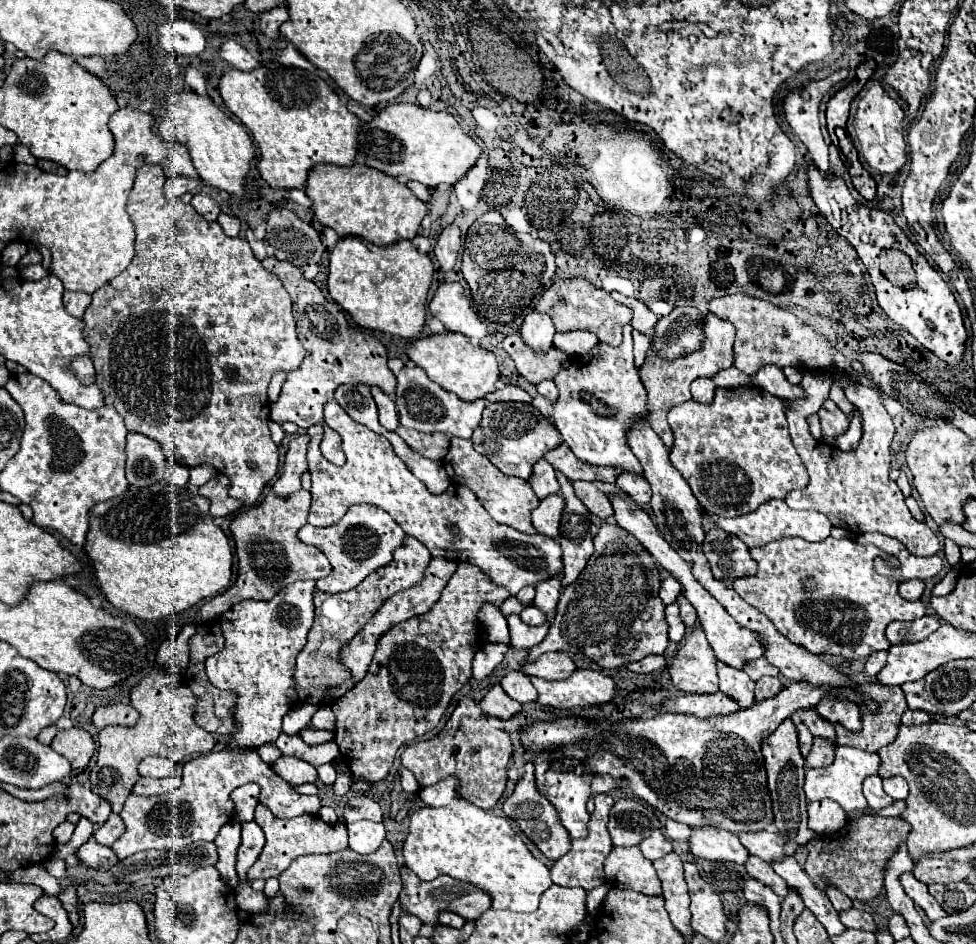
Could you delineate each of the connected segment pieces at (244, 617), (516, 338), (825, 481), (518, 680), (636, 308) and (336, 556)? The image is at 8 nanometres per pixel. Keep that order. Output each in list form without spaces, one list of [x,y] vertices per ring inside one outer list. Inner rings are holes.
[[[297,581],[289,585],[285,591],[279,591],[271,601],[241,601],[225,611],[219,619],[225,647],[217,655],[207,659],[207,677],[217,689],[227,689],[237,693],[237,701],[233,707],[235,733],[227,735],[227,745],[231,749],[237,747],[261,747],[265,743],[273,743],[281,733],[281,719],[289,709],[293,709],[299,701],[295,691],[295,657],[303,649],[307,641],[307,633],[313,625],[313,591],[315,581]]]
[[[509,333],[503,341],[503,349],[509,353],[509,357],[515,361],[517,371],[529,381],[539,383],[543,379],[553,379],[557,371],[563,371],[571,367],[571,357],[555,347],[535,353],[527,343],[523,343],[521,333]]]
[[[803,375],[801,387],[807,393],[807,399],[789,401],[791,407],[787,409],[787,421],[793,445],[809,471],[809,485],[801,491],[791,491],[787,495],[787,505],[791,509],[815,509],[825,513],[835,527],[847,527],[851,533],[861,535],[869,531],[879,531],[889,537],[899,539],[907,549],[917,557],[937,555],[937,535],[925,525],[913,519],[909,513],[903,493],[895,481],[889,477],[889,463],[891,463],[891,439],[895,435],[893,421],[885,407],[881,405],[877,393],[866,385],[851,384],[846,387],[847,399],[857,407],[862,418],[863,434],[859,447],[855,451],[841,451],[833,445],[821,443],[811,437],[807,427],[807,415],[819,411],[821,403],[827,399],[829,393],[829,379],[825,375]]]
[[[511,671],[501,679],[501,687],[505,689],[505,693],[519,701],[519,703],[531,703],[537,701],[537,689],[533,687],[531,679],[521,675],[521,671]]]
[[[613,291],[613,297],[615,297],[615,299],[619,297],[619,299],[617,299],[619,303],[623,303],[623,305],[627,305],[627,307],[633,309],[631,325],[633,325],[637,331],[641,331],[641,333],[649,333],[649,331],[653,329],[653,325],[657,323],[657,315],[651,313],[651,311],[647,309],[645,303],[637,301],[637,299],[633,299],[633,297],[625,297],[625,295],[617,293],[617,291]]]
[[[351,505],[345,517],[331,527],[315,527],[305,525],[299,529],[297,537],[305,545],[317,547],[323,555],[327,555],[333,571],[317,581],[317,587],[325,593],[343,593],[351,587],[357,587],[369,573],[373,573],[379,567],[385,567],[393,559],[393,551],[403,543],[405,531],[395,523],[395,519],[375,507],[375,505]]]

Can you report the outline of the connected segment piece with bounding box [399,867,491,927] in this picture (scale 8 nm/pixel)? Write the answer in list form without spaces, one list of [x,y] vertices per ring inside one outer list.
[[[401,867],[401,877],[403,877],[403,891],[401,891],[399,899],[401,899],[403,911],[417,915],[424,924],[432,927],[435,927],[439,911],[453,911],[465,919],[477,919],[477,917],[481,917],[483,911],[487,911],[491,907],[491,895],[471,883],[455,881],[453,877],[437,877],[435,881],[425,883],[425,881],[417,879],[417,875],[413,875],[413,871],[409,871],[407,867]]]

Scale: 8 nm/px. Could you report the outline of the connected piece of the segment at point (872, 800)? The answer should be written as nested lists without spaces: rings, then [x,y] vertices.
[[[869,775],[863,783],[863,795],[869,803],[871,809],[881,809],[893,803],[893,799],[889,799],[889,795],[883,791],[881,787],[881,777],[879,775]]]

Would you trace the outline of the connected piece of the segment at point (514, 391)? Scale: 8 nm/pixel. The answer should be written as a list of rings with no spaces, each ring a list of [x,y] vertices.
[[[513,385],[497,389],[497,391],[489,393],[485,399],[487,401],[521,401],[521,403],[533,403],[533,397],[527,391],[523,391],[519,387],[513,387]]]

